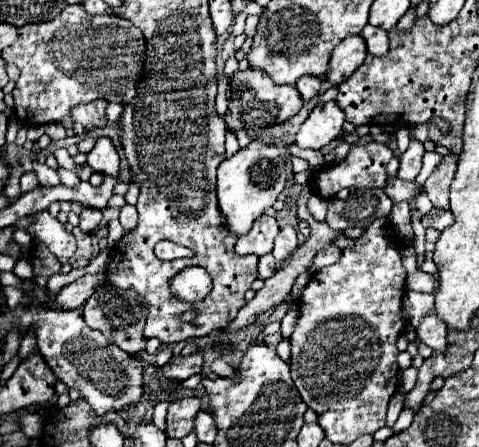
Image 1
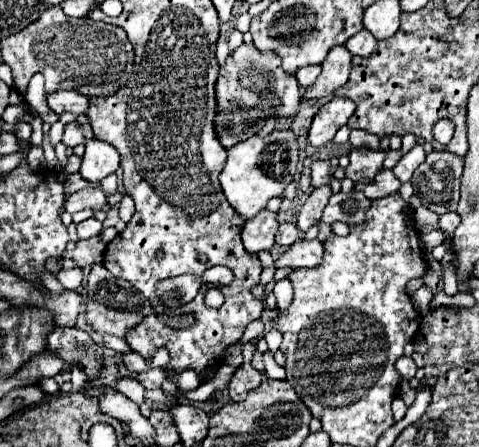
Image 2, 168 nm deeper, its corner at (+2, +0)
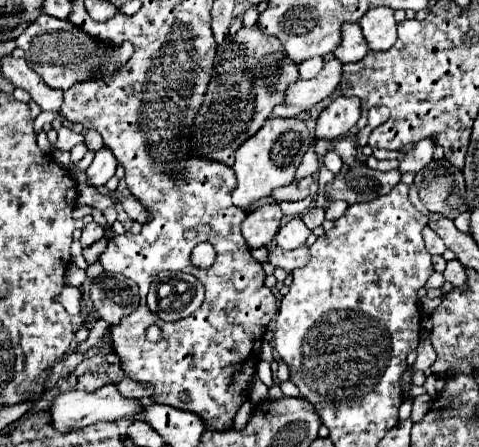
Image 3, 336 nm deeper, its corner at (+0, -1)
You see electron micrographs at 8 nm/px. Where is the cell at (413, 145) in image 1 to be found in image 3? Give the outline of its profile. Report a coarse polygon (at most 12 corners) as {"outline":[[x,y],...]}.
{"outline":[[421,139],[399,163],[401,173],[417,173],[433,159],[435,143]]}

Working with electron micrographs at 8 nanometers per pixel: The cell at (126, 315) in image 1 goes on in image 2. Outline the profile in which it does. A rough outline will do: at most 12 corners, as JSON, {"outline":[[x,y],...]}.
{"outline":[[103,264],[87,280],[87,324],[123,338],[149,300]]}

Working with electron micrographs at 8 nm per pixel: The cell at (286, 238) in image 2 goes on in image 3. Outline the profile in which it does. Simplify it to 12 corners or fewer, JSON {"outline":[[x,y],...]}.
{"outline":[[297,219],[279,229],[275,241],[281,249],[305,245],[311,231]]}

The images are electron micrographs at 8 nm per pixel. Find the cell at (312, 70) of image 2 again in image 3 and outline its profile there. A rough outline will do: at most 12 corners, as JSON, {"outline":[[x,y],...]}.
{"outline":[[323,57],[299,63],[301,79],[313,79],[323,69]]}

